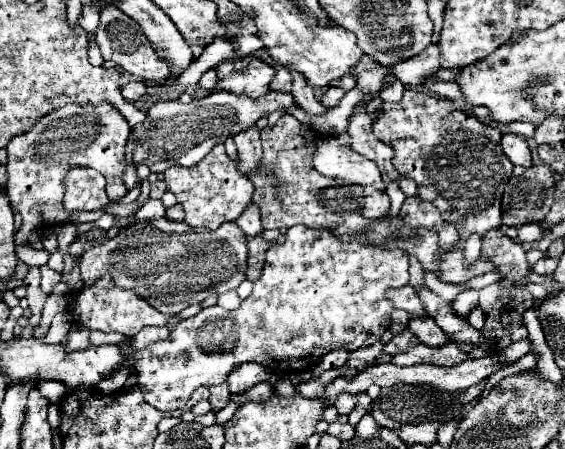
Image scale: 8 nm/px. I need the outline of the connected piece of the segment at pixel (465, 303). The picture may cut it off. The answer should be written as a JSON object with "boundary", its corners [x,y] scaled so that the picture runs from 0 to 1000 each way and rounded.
{"boundary":[[[825,644],[811,655],[798,679],[802,679],[802,688],[811,704],[827,706],[846,682],[846,666],[846,646]]]}

